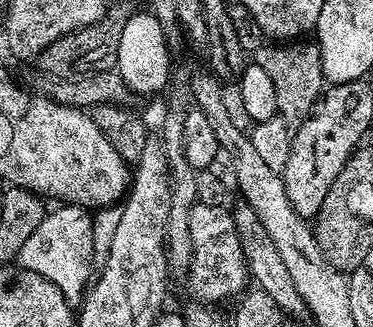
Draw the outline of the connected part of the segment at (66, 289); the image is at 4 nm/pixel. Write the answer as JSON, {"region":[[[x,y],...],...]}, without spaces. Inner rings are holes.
{"region":[[[59,205],[56,208],[56,211],[48,210],[44,214],[41,225],[37,225],[37,229],[33,229],[29,236],[29,241],[21,245],[17,263],[22,270],[37,273],[45,277],[45,281],[53,281],[53,285],[57,285],[67,302],[75,305],[84,298],[93,279],[93,215],[86,207]]]}

